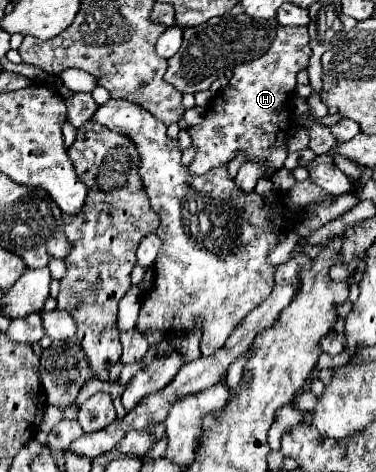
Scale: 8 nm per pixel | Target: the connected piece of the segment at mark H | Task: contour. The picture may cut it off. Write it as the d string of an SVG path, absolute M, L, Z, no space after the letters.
M278 26L276 38L264 56L236 66L228 86L216 94L206 108L204 120L198 126L188 128L192 146L196 148L188 172L202 176L212 168L220 168L234 160L238 152L244 152L248 162L268 162L270 166L262 178L272 178L272 174L284 166L288 156L286 144L292 130L290 116L286 116L286 102L294 94L298 70L308 66L310 54L306 26Z

